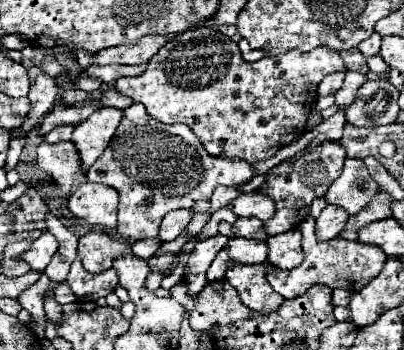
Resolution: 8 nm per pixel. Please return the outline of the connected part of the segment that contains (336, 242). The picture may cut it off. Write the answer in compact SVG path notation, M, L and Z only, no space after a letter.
M308 216L300 224L300 232L302 232L304 262L292 270L280 270L280 268L268 270L268 282L284 298L296 298L304 294L312 284L326 284L330 288L346 288L350 292L356 292L364 288L372 278L376 278L386 262L386 254L378 246L368 246L362 242L350 242L342 238L334 238L328 242L316 240L312 216Z

